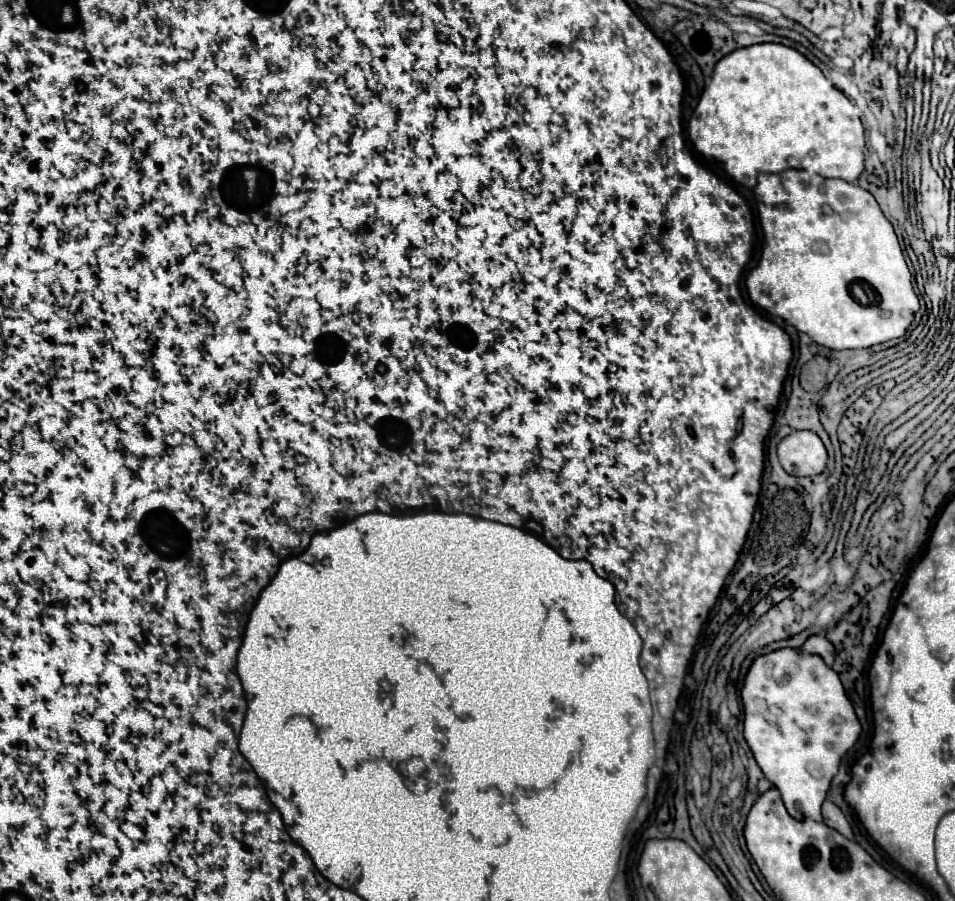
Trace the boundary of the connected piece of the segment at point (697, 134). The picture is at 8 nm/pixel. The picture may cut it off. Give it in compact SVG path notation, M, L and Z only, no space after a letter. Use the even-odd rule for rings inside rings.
M757 43L717 61L713 77L691 115L689 139L705 159L721 163L721 167L745 187L755 187L761 173L781 173L791 167L855 183L863 173L865 151L865 129L859 115L859 107L803 53L781 43Z

